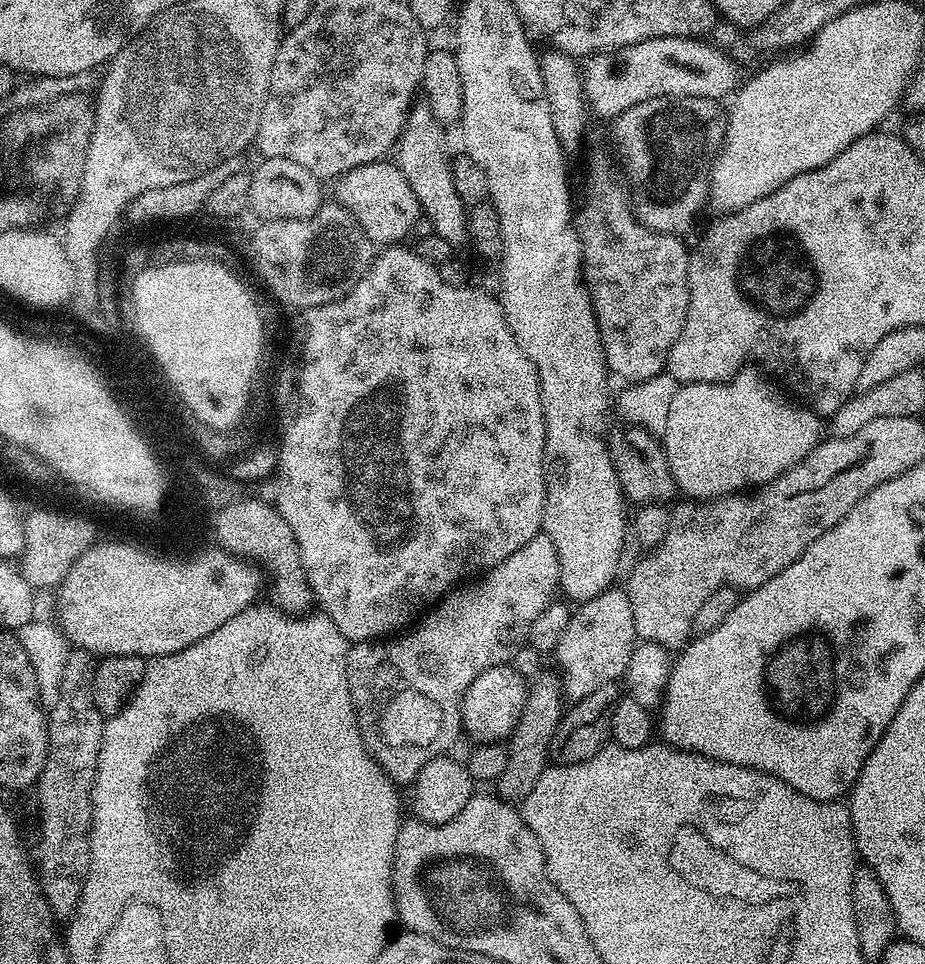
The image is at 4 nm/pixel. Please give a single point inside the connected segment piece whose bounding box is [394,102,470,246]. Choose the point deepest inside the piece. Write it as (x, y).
(422, 152)

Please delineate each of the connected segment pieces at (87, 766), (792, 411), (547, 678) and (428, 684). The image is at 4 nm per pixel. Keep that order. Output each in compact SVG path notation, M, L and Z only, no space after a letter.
M73 647L66 658L66 670L62 670L62 690L58 702L50 705L48 721L48 753L39 780L34 785L36 800L40 803L40 853L35 853L34 864L38 869L40 892L43 894L53 917L57 921L71 921L84 893L86 874L90 866L88 839L92 829L92 787L96 777L96 763L100 757L102 734L106 723L94 706L94 674L97 657L84 648Z
M745 366L731 380L725 380L722 384L686 384L677 387L674 402L670 402L670 418L666 418L662 443L673 478L676 479L676 487L685 497L714 500L717 496L751 490L781 476L787 468L793 468L820 443L821 417L811 408L789 398L763 371L760 372L755 372L752 366Z
M541 671L540 675L527 685L526 692L522 718L518 718L518 726L512 731L506 744L508 749L506 770L502 770L502 774L494 782L499 799L505 802L523 802L530 794L530 790L534 790L534 782L538 782L544 769L549 767L552 739L566 711L560 677L555 671Z
M541 534L530 538L530 542L526 542L526 546L522 546L522 550L514 550L514 554L510 554L510 558L506 558L506 562L498 562L498 566L494 566L479 578L473 579L471 582L461 583L459 586L453 588L447 596L443 597L423 617L425 620L420 625L417 623L415 626L393 635L391 638L361 640L349 647L346 670L348 671L350 698L356 711L356 721L360 727L364 744L368 748L368 753L376 759L378 766L385 772L393 784L397 786L403 786L403 784L404 786L411 785L412 781L416 779L416 776L422 770L422 766L426 766L426 762L430 762L435 756L445 755L449 751L448 747L459 736L462 736L460 704L464 701L464 695L470 686L470 682L474 682L474 678L478 678L478 674L482 674L486 670L507 665L511 661L513 654L521 651L522 645L528 639L528 631L534 622L534 618L538 618L538 614L542 614L544 607L553 599L554 593L552 593L552 587L555 589L559 585L559 582L560 563L558 562L558 550L554 550L554 542L550 542L548 536Z

